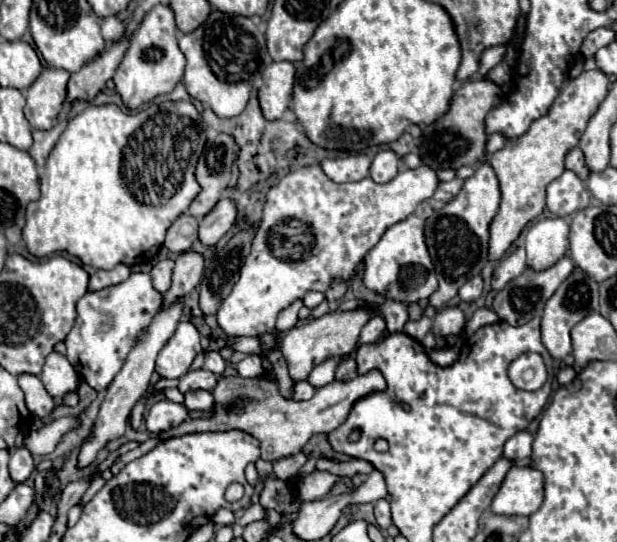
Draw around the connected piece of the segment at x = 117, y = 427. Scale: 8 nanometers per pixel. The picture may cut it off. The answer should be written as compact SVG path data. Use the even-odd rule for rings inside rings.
M177 298L171 306L161 308L161 310L153 316L151 324L139 334L137 344L135 344L135 348L129 352L129 356L127 356L127 360L125 360L121 372L115 376L115 380L113 380L113 382L109 384L109 388L107 388L107 396L105 396L105 400L103 400L103 404L101 404L101 410L99 410L99 416L97 416L97 422L95 422L95 430L93 430L91 438L83 444L83 448L81 448L81 452L79 452L79 466L89 466L89 464L95 460L97 452L99 452L107 442L119 438L119 436L125 432L125 428L127 428L127 418L129 418L129 414L131 414L135 402L149 390L149 382L151 382L151 376L153 376L153 372L155 372L157 354L159 354L159 350L165 346L165 342L173 336L181 312L183 312L183 298Z

